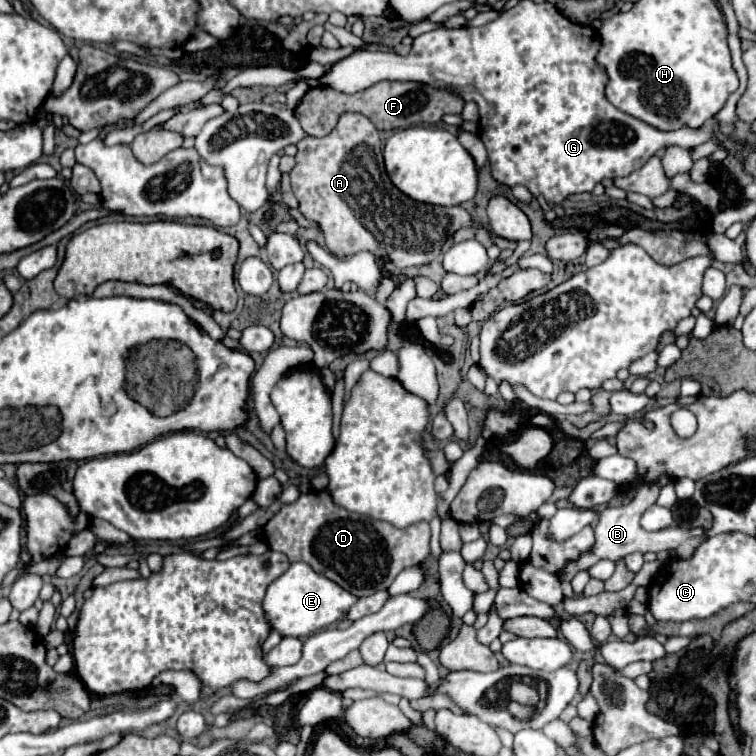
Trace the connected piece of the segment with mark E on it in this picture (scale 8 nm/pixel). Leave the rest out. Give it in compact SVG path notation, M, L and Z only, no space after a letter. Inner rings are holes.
M297 561L291 563L291 567L269 585L263 601L263 611L271 629L277 631L281 637L287 635L309 637L315 631L343 619L355 601L357 601L355 595L341 589L337 583L329 581L327 577L315 573L307 563Z

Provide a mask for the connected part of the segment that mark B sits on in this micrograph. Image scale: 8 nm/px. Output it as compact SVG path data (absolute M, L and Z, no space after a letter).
M651 483L651 485L641 485L641 489L635 493L633 501L621 507L607 507L599 513L597 525L595 525L595 545L593 551L585 551L585 555L581 555L581 559L575 559L573 563L565 563L565 567L559 571L559 579L561 581L571 581L579 571L587 571L589 567L593 567L595 563L599 563L601 559L609 559L613 563L625 559L629 553L647 553L647 551L675 551L679 557L691 557L693 549L705 539L705 531L701 527L681 527L670 526L659 531L645 531L639 525L639 517L641 513L651 507L655 503L659 495L659 485Z

